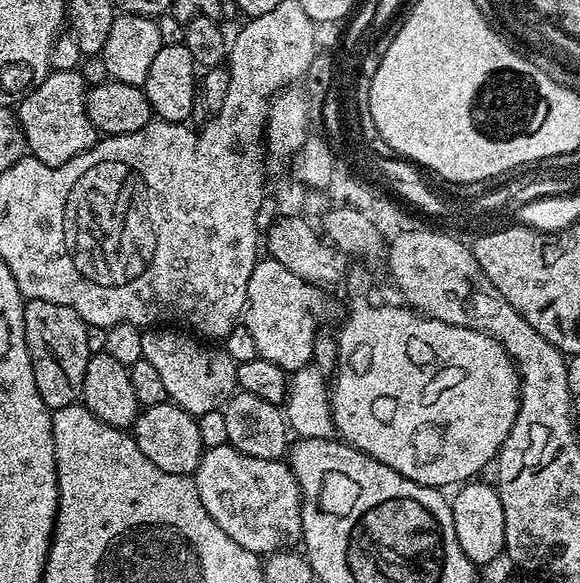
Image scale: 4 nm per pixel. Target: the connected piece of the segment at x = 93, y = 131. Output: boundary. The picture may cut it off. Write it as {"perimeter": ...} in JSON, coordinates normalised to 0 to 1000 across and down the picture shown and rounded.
{"perimeter":[[[124,118],[86,123],[84,132],[57,148],[28,182],[45,257],[55,269],[67,273],[67,280],[81,280],[81,286],[102,286],[129,273],[129,266],[150,259],[171,240],[167,221],[157,211],[147,182],[150,144],[136,127]]]}

